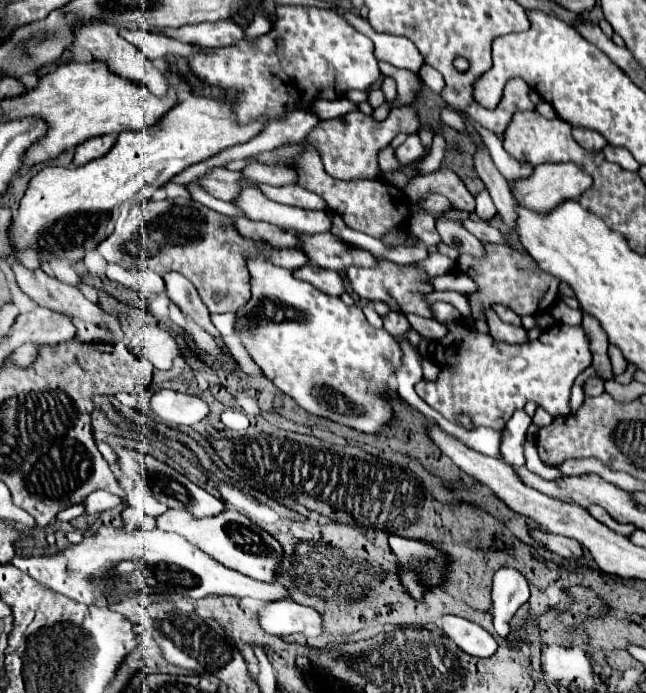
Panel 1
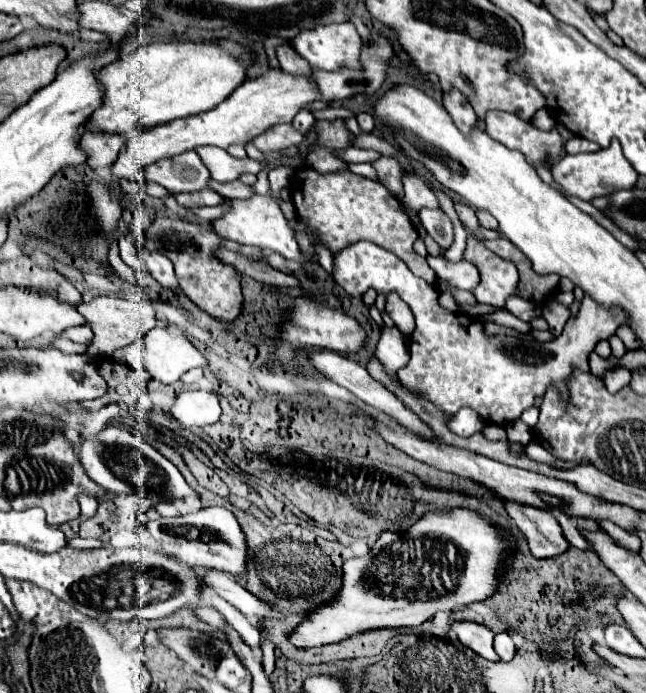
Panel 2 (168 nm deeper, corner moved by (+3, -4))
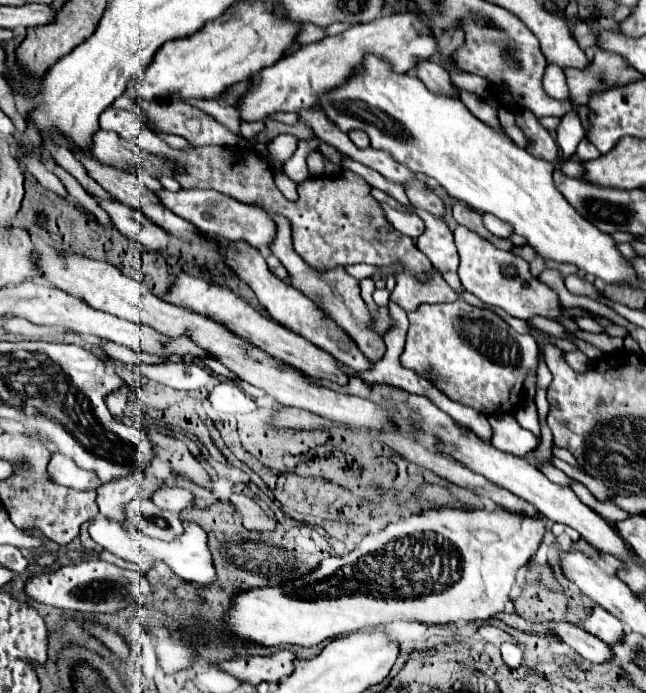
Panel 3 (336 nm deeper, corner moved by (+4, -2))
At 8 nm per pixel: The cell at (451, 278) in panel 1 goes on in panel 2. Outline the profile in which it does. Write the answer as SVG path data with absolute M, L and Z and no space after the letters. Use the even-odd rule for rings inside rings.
M517 296L509 297L506 301L505 308L508 311L511 311L516 317L527 322L542 315L541 308L537 307L534 303L531 303L531 301Z

